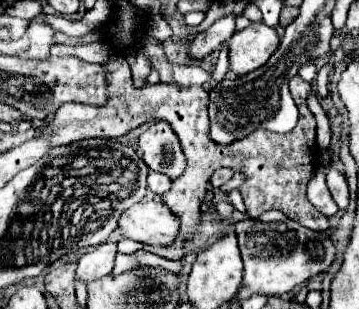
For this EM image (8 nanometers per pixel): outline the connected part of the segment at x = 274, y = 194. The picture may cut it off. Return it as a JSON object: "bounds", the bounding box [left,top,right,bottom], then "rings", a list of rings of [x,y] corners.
{"bounds":[44,56,330,248],"rings":[[[112,56],[104,64],[104,68],[108,70],[108,102],[104,106],[64,104],[56,110],[54,120],[50,120],[50,126],[44,132],[52,132],[50,142],[58,146],[58,144],[70,144],[76,140],[86,140],[86,138],[120,138],[146,122],[152,122],[152,120],[168,122],[174,134],[180,138],[184,156],[188,160],[184,174],[178,180],[174,180],[170,192],[162,196],[168,208],[182,222],[180,236],[176,244],[172,246],[176,248],[190,246],[192,236],[196,234],[196,228],[200,222],[200,204],[202,204],[202,198],[206,196],[210,176],[214,174],[216,168],[222,168],[222,166],[228,166],[244,174],[244,184],[240,186],[240,194],[244,198],[248,216],[258,218],[266,210],[280,210],[290,220],[300,222],[302,226],[310,230],[330,228],[328,218],[322,212],[318,212],[306,198],[306,184],[310,182],[316,170],[314,164],[318,162],[320,150],[316,148],[316,120],[306,106],[306,96],[312,90],[312,86],[304,82],[300,76],[294,76],[288,84],[290,94],[300,110],[298,124],[292,132],[276,134],[268,130],[256,130],[234,144],[216,148],[216,144],[208,138],[208,94],[204,92],[202,86],[176,88],[168,84],[148,84],[144,90],[136,90],[132,84],[130,66],[124,56]]]}

